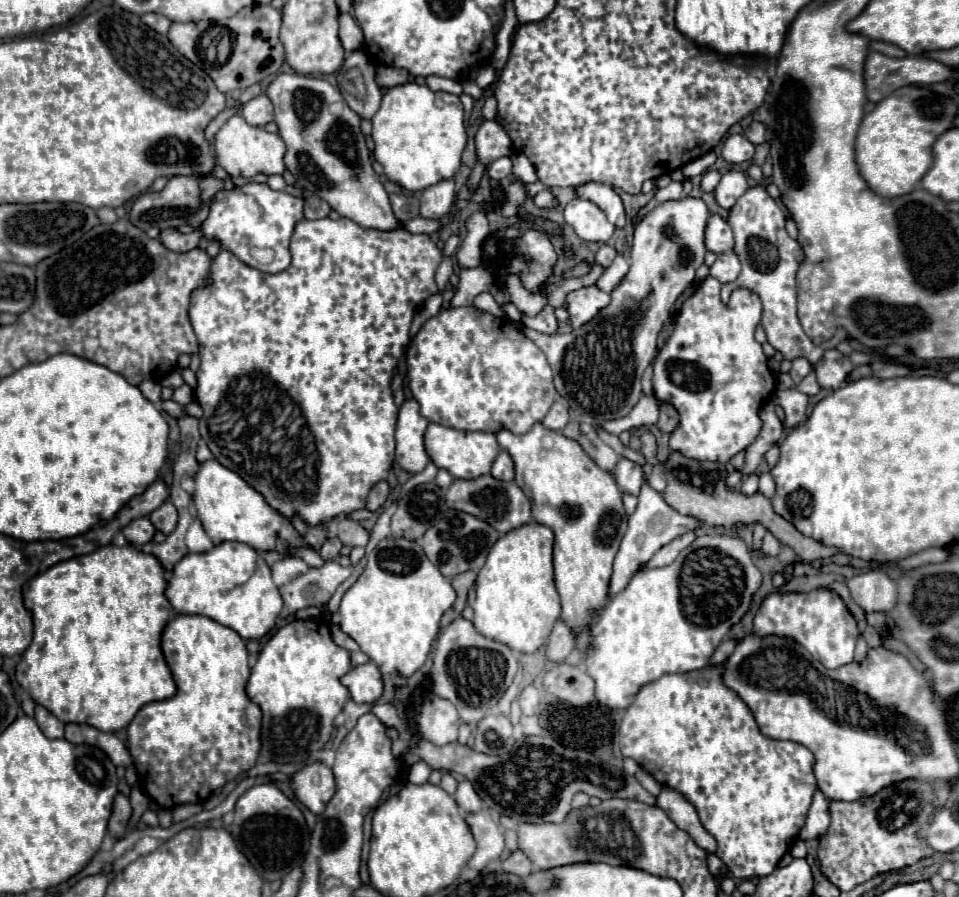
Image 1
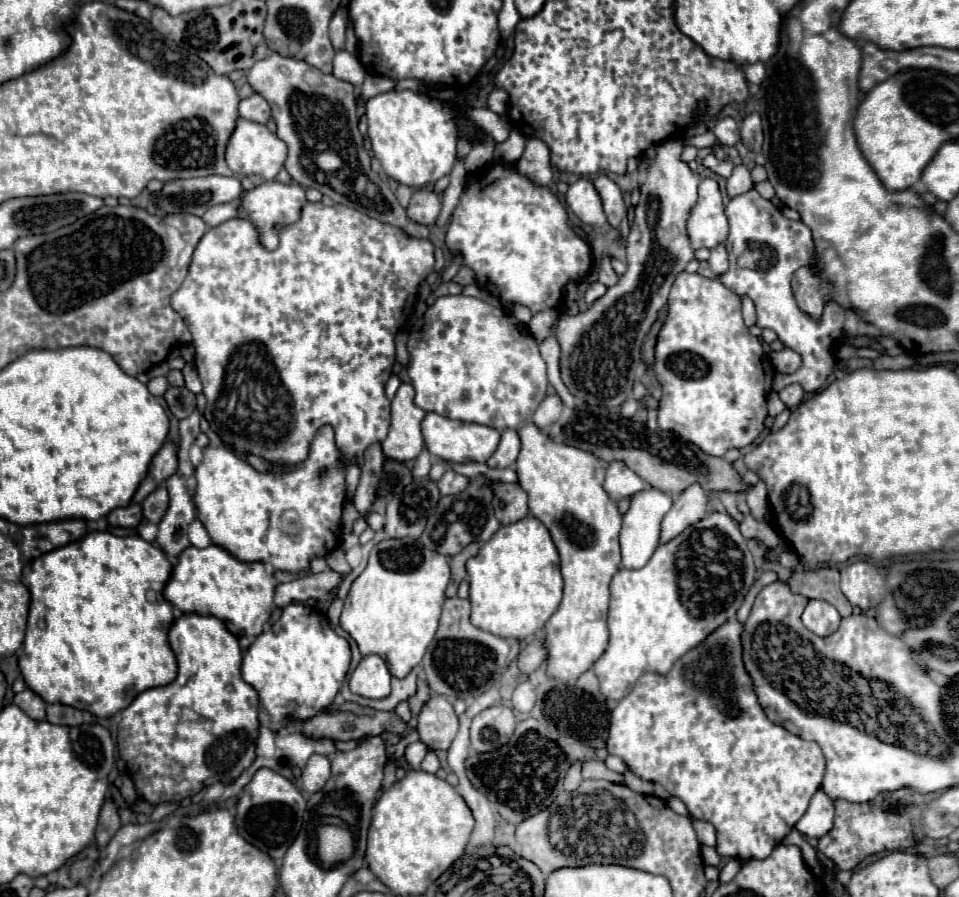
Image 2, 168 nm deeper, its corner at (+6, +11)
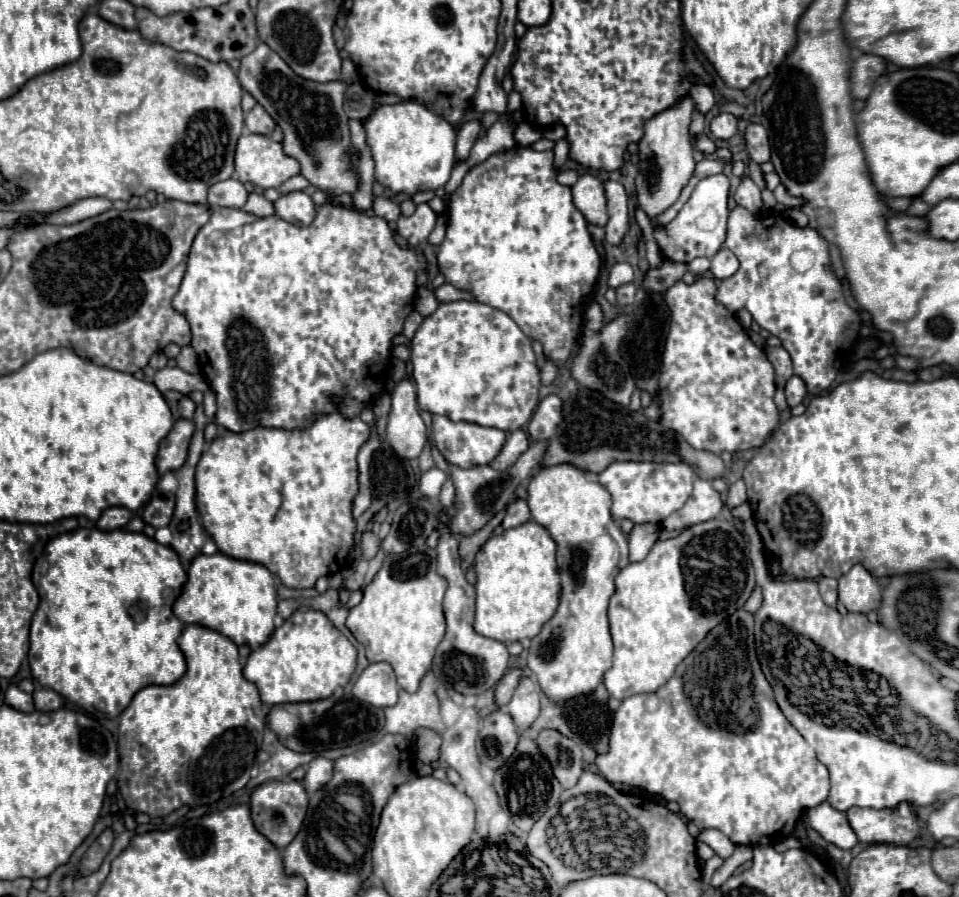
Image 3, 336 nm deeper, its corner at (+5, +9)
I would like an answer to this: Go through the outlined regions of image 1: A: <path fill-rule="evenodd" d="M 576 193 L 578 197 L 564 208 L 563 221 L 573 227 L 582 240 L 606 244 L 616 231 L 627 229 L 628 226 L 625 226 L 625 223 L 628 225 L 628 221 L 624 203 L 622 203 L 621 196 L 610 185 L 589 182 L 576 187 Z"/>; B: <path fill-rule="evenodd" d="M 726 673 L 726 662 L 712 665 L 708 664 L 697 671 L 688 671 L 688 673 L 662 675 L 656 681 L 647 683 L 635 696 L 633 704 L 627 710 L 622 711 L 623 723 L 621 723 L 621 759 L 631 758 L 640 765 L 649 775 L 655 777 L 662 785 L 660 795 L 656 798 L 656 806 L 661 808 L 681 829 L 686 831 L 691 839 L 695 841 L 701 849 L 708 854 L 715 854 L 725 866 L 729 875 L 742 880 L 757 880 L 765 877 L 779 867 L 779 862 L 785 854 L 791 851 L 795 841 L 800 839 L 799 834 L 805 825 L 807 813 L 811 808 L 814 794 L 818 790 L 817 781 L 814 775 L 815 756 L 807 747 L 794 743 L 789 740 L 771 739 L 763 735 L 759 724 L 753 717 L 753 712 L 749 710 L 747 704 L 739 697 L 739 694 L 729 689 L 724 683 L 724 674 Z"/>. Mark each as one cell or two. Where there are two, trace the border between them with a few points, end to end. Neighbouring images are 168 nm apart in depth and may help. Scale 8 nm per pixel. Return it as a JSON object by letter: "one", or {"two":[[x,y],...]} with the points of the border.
{"A":{"two":[[578,196],[590,200],[617,230]]},"B":{"two":[[662,787],[668,786],[676,790],[696,810],[702,826],[715,840],[715,853]]}}

